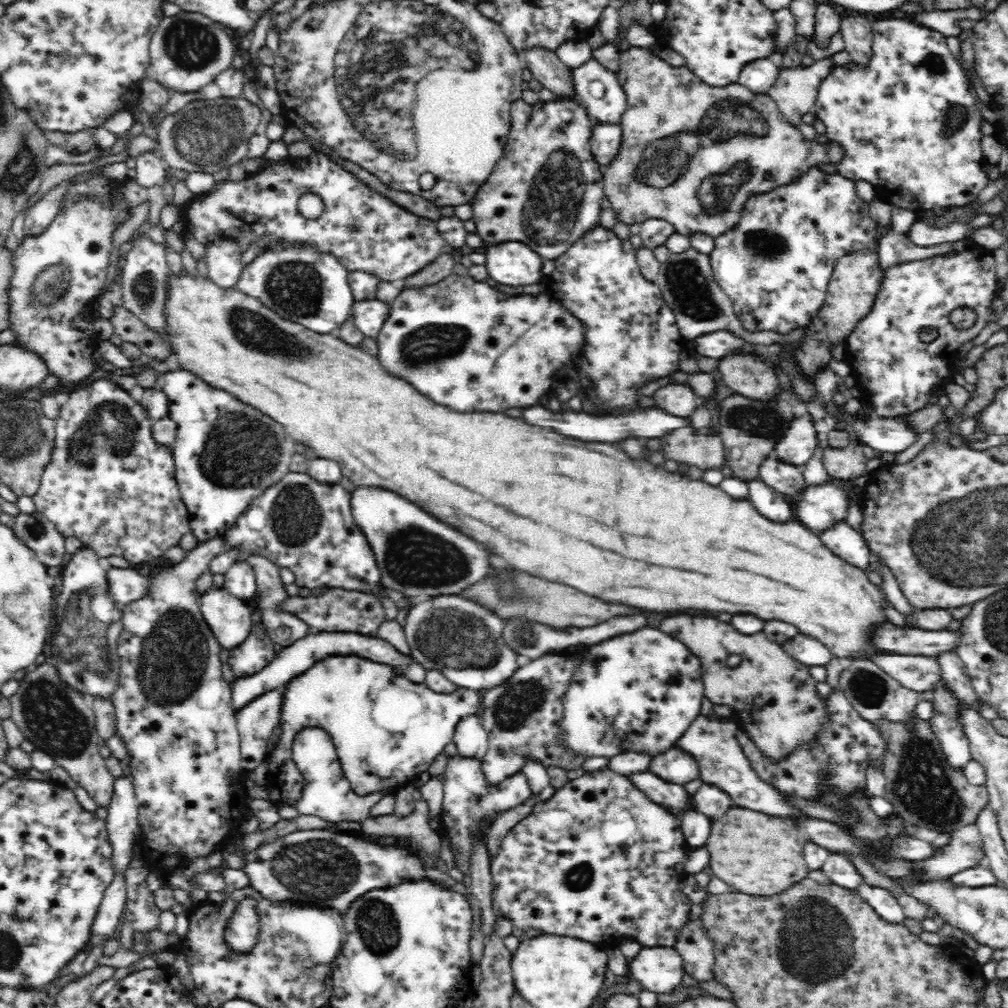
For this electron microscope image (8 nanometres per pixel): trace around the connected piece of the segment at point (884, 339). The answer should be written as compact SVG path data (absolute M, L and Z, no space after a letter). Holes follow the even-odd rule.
M976 248L948 258L940 258L938 254L934 258L907 262L884 271L885 276L871 311L844 342L845 361L850 365L858 384L864 388L865 396L861 401L864 399L872 405L873 416L892 418L914 414L929 406L936 388L954 382L953 376L958 373L954 370L954 362L963 345L974 340L988 324L998 322L998 316L993 312L993 302L1002 282L996 276L996 269L997 264L990 249L986 252ZM956 308L973 308L978 315L976 324L964 332L954 329L948 314ZM924 328L933 330L934 342L921 342L920 332Z

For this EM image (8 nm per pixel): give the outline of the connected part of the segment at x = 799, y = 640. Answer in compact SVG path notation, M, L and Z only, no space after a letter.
M796 636L794 640L782 644L782 648L792 656L794 660L800 660L806 666L826 666L828 660L832 660L832 652L810 636Z

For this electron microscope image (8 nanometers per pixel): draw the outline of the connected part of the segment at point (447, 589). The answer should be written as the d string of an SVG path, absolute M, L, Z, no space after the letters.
M363 486L351 493L353 520L368 539L381 572L379 586L412 598L431 598L458 595L487 576L491 560L498 555L468 540L468 536L454 528L448 528L448 524L440 524L440 520L408 500L404 512L396 512L396 496L396 492Z

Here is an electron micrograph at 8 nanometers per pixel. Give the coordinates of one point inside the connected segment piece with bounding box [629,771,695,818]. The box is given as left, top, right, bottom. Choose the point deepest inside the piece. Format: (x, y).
(673, 796)

